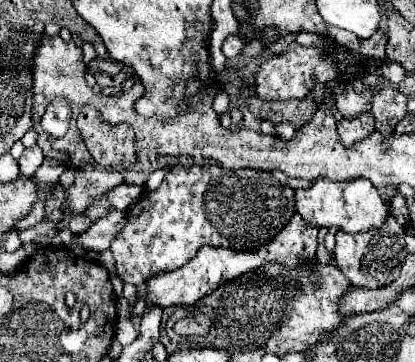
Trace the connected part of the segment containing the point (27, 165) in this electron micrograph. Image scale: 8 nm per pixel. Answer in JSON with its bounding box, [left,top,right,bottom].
[19,144,43,176]

